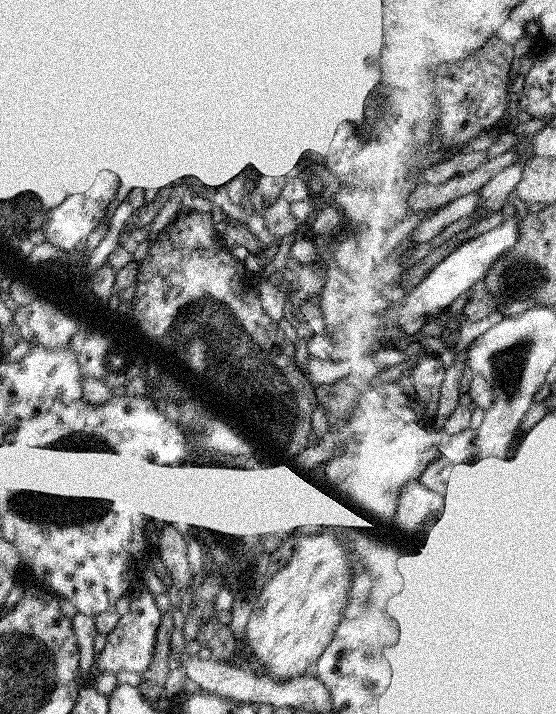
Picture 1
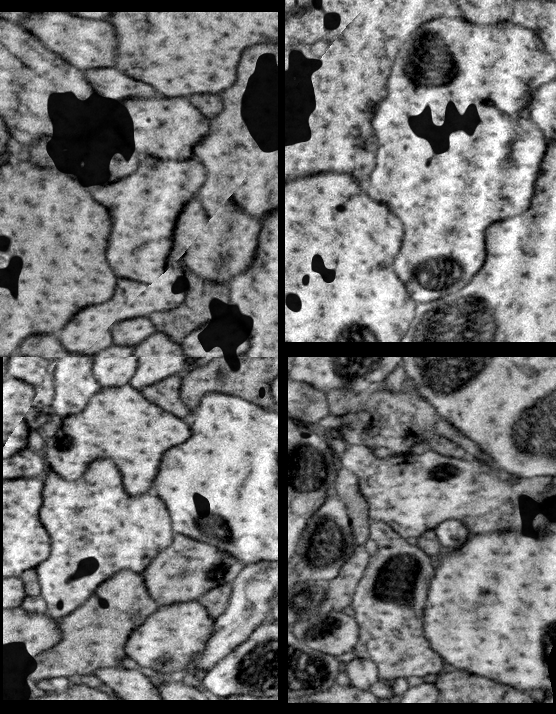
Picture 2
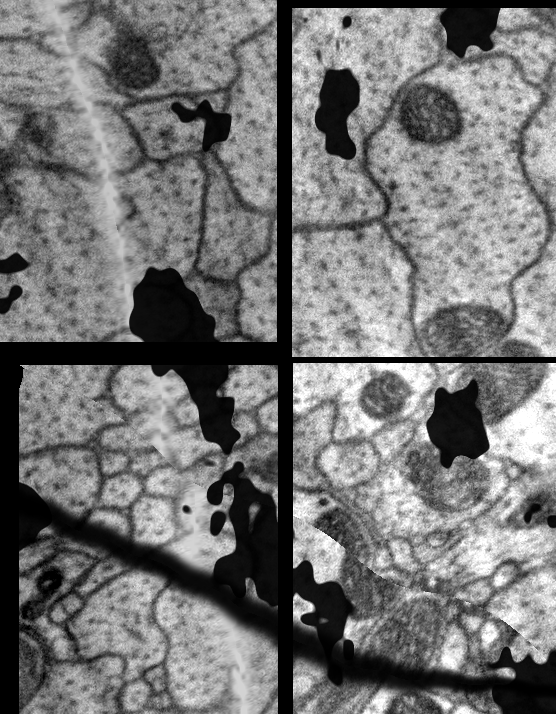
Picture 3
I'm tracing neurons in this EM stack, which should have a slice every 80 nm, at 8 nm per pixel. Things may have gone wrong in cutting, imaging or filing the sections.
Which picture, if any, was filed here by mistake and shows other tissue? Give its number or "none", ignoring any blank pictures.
1

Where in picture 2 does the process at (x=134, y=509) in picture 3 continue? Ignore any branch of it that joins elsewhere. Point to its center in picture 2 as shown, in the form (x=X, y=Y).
(x=73, y=384)

